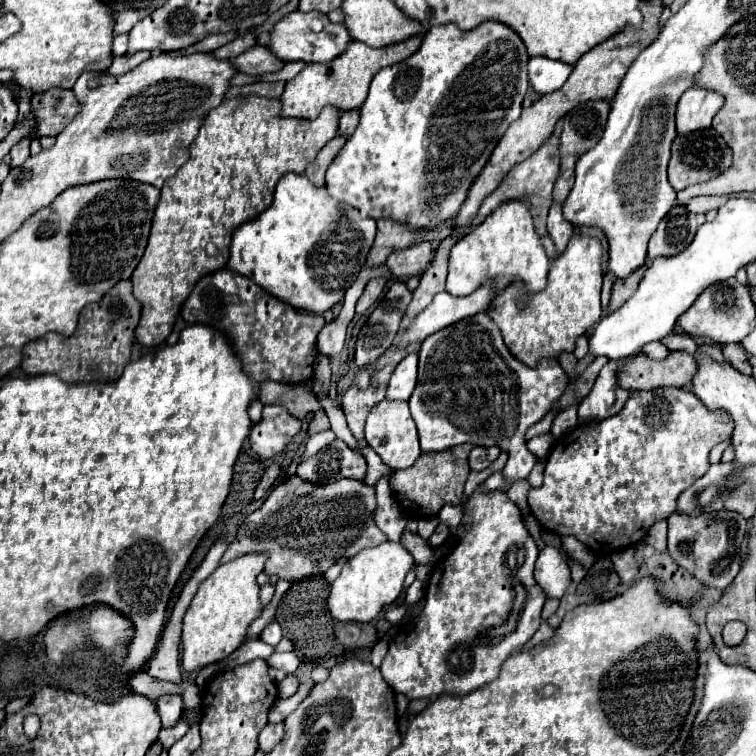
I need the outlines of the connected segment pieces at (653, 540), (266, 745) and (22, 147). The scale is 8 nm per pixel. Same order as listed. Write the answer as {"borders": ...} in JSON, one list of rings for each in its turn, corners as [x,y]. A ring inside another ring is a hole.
{"borders":[[[[666,521],[654,523],[654,527],[646,535],[646,543],[652,545],[656,551],[666,551],[666,529],[668,529]]],[[[268,723],[268,725],[262,729],[260,737],[258,737],[260,751],[262,751],[262,753],[270,753],[270,751],[280,743],[282,735],[284,735],[282,723],[278,723],[278,725],[270,725],[270,723]]],[[[24,137],[20,143],[16,143],[16,145],[10,149],[10,157],[12,157],[12,161],[10,161],[10,167],[22,165],[22,163],[28,159],[28,155],[30,155],[30,151],[28,151],[28,145],[30,145],[30,137]]]]}

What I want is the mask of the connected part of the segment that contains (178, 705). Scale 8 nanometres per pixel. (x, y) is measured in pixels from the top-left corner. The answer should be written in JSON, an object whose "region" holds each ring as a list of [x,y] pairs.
{"region":[[[162,695],[158,699],[158,709],[162,715],[162,727],[174,727],[182,717],[182,697],[180,695]]]}

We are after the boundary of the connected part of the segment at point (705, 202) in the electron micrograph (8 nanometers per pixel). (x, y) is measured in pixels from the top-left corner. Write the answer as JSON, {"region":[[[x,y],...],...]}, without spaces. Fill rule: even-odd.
{"region":[[[722,195],[722,197],[694,197],[692,203],[686,205],[688,211],[694,211],[694,213],[706,213],[710,209],[718,209],[722,207],[730,197],[736,197],[736,195]]]}

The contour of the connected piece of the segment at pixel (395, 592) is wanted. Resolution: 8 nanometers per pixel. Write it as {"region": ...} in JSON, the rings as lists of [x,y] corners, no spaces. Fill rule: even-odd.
{"region":[[[380,543],[354,555],[344,567],[338,579],[332,583],[328,609],[336,621],[372,621],[384,605],[396,601],[402,591],[406,573],[412,569],[414,557],[400,543]]]}

